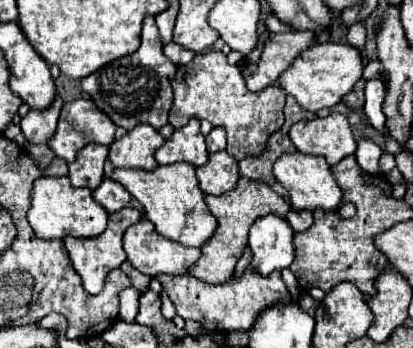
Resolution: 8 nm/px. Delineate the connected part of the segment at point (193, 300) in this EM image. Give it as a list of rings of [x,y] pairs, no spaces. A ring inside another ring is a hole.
[[[252,266],[244,270],[242,276],[232,276],[230,280],[222,284],[206,284],[194,276],[156,276],[162,284],[168,298],[174,302],[178,316],[184,320],[198,320],[212,332],[228,332],[228,330],[248,330],[256,316],[276,304],[276,302],[290,302],[290,294],[286,290],[286,284],[282,282],[280,272],[272,272],[268,276],[258,274]]]

